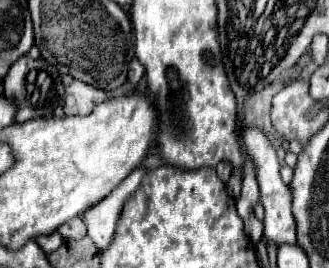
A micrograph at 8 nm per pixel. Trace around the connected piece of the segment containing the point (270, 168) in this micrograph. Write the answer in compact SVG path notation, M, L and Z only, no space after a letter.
M254 126L246 128L244 134L242 134L242 138L244 138L246 152L250 154L250 158L256 164L256 174L258 174L258 184L260 184L260 202L264 204L264 210L266 210L266 218L264 218L264 240L266 242L272 242L276 246L278 244L296 242L296 220L292 216L292 194L290 194L290 188L282 182L280 164L278 164L278 158L276 158L274 148L266 140L264 132L260 128L254 128Z

